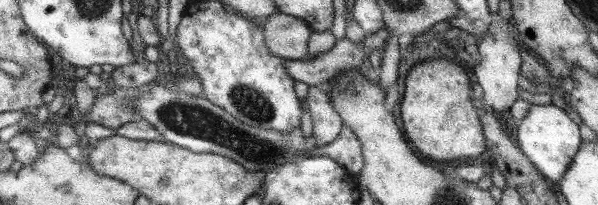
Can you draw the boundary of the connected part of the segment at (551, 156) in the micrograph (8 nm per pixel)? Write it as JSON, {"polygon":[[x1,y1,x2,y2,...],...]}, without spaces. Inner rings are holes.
{"polygon":[[554,103,548,105,528,104,526,115,519,119,515,128,515,143,523,155,544,178,558,183,579,148,580,135,578,135,578,127,572,123,572,119,561,108,554,106]]}

